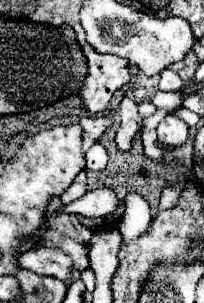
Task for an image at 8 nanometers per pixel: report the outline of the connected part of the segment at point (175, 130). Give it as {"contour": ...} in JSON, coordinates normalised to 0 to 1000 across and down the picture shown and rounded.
{"contour":[[[814,380],[775,413],[775,472],[794,485],[882,485],[922,459],[922,413],[863,380]]]}

